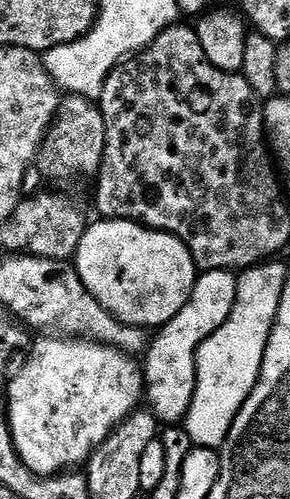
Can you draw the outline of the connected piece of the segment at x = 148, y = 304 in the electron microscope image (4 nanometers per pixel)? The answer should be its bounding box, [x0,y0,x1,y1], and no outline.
[75,219,199,327]

